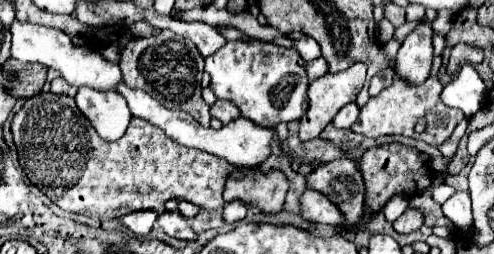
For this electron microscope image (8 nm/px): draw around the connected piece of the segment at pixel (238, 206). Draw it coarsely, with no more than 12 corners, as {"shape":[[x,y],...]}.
{"shape":[[241,202],[225,204],[223,220],[227,224],[245,218],[247,206]]}

